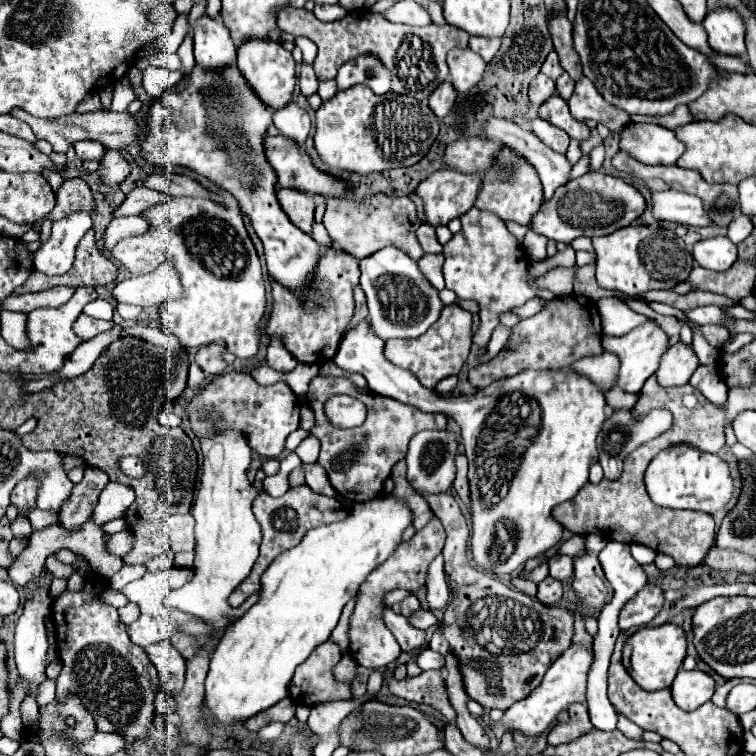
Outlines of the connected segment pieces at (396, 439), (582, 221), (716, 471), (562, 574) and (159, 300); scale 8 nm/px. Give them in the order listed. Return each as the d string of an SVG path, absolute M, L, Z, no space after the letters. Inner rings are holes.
M318 375L308 389L310 407L316 413L316 427L312 427L312 435L316 435L322 443L318 463L326 469L330 485L338 491L346 501L370 501L374 495L382 493L384 481L390 477L392 467L406 457L410 439L424 429L446 429L446 417L442 413L426 413L414 405L406 405L400 401L392 401L388 397L380 397L376 393L358 393L356 387L342 377L322 377ZM332 395L356 395L368 409L368 417L360 427L354 429L338 429L332 427L324 415L324 403Z
M586 173L556 189L554 197L546 201L532 219L532 229L544 235L546 239L570 243L572 239L582 235L586 237L610 235L622 227L628 227L644 211L646 211L644 197L626 181L604 173Z
M674 445L664 449L652 459L644 475L650 499L658 507L668 509L690 509L714 515L724 509L734 493L734 479L730 475L728 463L718 455L704 453L690 445Z
M554 555L548 559L548 565L550 565L550 575L560 581L572 577L572 573L574 573L572 557L568 557L568 555Z
M164 261L152 273L124 279L112 289L112 293L120 303L132 303L146 309L152 305L162 305L168 299L182 299L184 287L174 265Z

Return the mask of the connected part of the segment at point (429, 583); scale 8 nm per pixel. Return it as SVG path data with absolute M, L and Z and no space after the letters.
M438 555L430 567L428 567L428 575L426 575L426 599L430 603L432 611L438 611L442 607L446 607L448 603L448 581L446 581L446 573L444 573L444 559L442 555Z

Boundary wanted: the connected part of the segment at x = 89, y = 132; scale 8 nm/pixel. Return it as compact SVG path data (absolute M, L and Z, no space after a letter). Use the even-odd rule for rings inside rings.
M12 109L12 115L20 121L26 121L34 135L38 139L46 139L52 149L56 153L66 153L68 147L80 139L92 139L92 141L98 141L102 143L104 147L110 147L110 149L120 149L124 151L126 147L130 147L132 143L140 143L140 127L136 123L136 119L124 111L124 113L114 113L114 111L92 111L92 113L72 113L68 117L60 117L60 119L42 119L42 117L34 117L30 113L26 113L24 109Z

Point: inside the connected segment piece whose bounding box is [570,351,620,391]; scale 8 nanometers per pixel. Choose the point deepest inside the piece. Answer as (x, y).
(601, 370)

